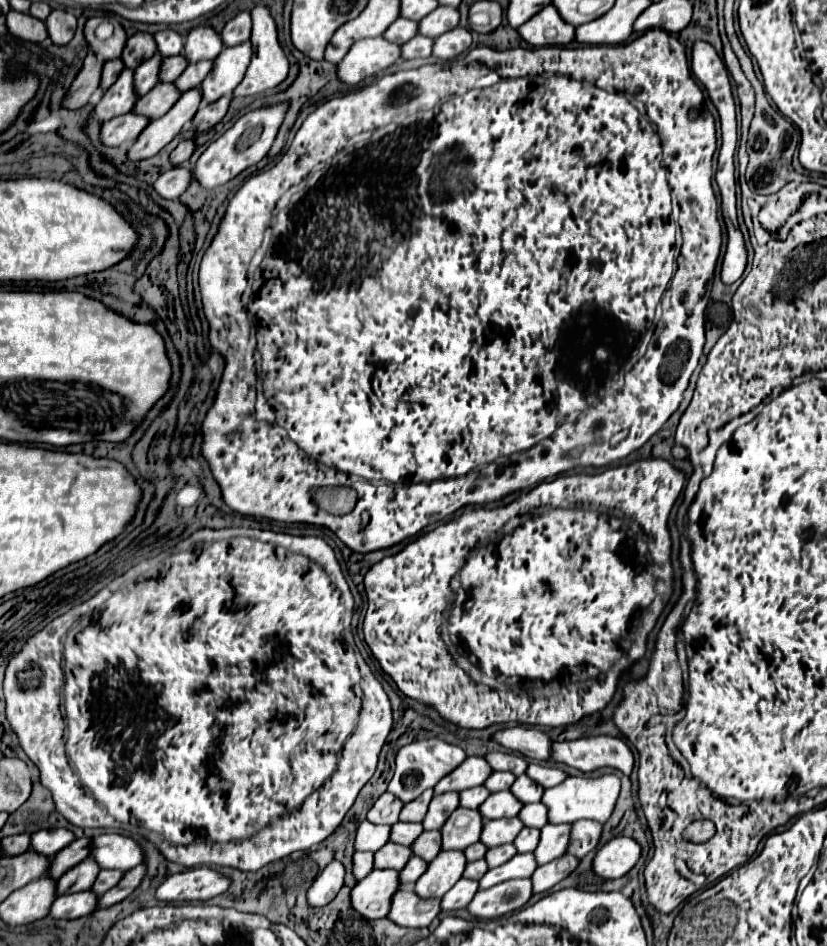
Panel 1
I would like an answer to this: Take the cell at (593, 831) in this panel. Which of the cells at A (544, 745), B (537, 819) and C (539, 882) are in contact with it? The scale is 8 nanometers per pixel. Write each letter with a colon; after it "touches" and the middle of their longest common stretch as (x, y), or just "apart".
A: apart
B: apart
C: touches (572, 855)

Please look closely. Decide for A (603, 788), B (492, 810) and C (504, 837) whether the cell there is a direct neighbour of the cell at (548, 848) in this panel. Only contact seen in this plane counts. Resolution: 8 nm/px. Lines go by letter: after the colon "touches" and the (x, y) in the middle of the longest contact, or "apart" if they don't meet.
A: touches (559, 823)
B: apart
C: apart

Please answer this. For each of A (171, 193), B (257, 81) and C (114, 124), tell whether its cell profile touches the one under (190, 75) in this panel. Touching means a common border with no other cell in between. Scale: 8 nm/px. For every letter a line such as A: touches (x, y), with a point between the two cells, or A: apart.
A: apart
B: apart
C: apart

